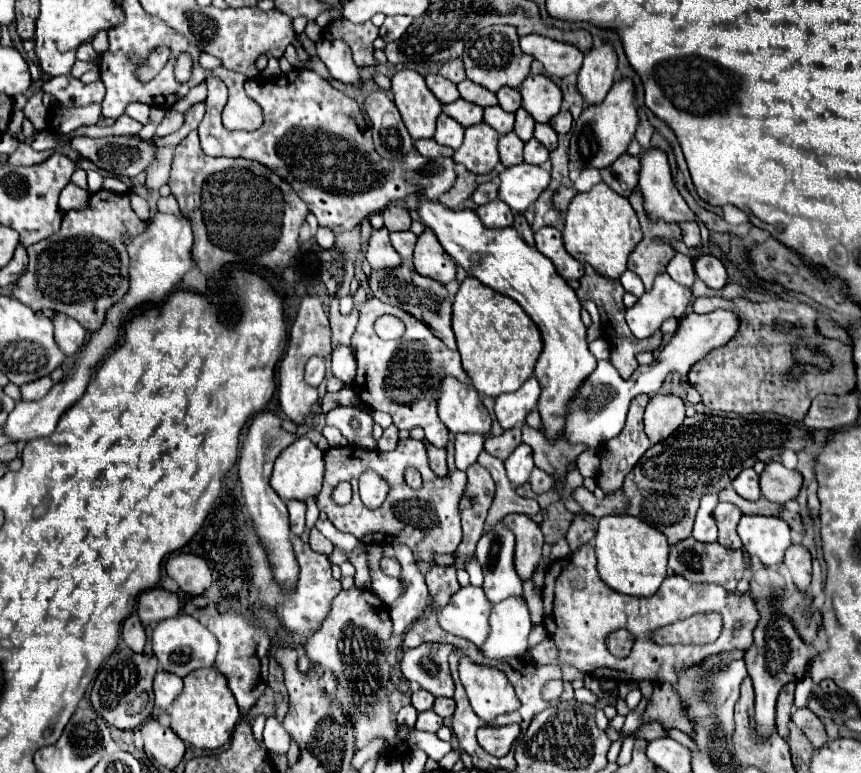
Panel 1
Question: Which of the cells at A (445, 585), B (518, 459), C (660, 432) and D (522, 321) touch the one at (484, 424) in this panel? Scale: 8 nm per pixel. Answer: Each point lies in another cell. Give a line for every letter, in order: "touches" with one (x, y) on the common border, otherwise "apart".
A: apart
B: apart
C: apart
D: touches (475, 389)

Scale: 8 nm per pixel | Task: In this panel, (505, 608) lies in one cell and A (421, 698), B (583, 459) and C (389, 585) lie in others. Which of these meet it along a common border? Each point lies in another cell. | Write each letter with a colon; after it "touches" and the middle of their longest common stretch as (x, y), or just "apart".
A: apart
B: apart
C: apart

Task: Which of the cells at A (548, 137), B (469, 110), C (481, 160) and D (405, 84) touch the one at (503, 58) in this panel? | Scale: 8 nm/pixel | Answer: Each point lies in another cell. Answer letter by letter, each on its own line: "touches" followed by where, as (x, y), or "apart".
A: apart
B: apart
C: apart
D: apart

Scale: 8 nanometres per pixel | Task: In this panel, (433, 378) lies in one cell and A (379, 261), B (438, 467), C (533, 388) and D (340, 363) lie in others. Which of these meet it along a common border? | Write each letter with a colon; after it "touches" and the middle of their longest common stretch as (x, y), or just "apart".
A: apart
B: touches (436, 446)
C: apart
D: touches (353, 354)

